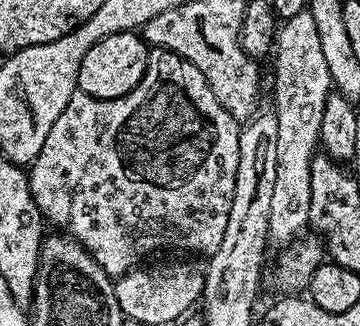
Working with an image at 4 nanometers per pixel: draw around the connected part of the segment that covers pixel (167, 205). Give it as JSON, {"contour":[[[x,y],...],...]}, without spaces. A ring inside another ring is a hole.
{"contour":[[[149,49],[146,72],[142,80],[126,96],[117,98],[95,98],[89,94],[74,93],[70,96],[70,104],[62,108],[62,116],[54,120],[50,128],[50,136],[46,136],[46,144],[42,144],[42,152],[32,162],[27,171],[28,183],[32,189],[34,200],[38,204],[40,213],[44,215],[49,223],[61,226],[67,237],[81,242],[98,260],[98,264],[114,280],[130,273],[141,265],[143,258],[156,254],[159,250],[185,250],[185,255],[204,254],[210,256],[218,252],[218,244],[222,244],[222,236],[226,236],[226,222],[230,220],[230,204],[234,196],[234,180],[238,172],[238,144],[240,143],[240,132],[242,126],[237,122],[222,104],[218,104],[218,96],[206,84],[206,76],[190,60],[178,56],[172,50]]]}

